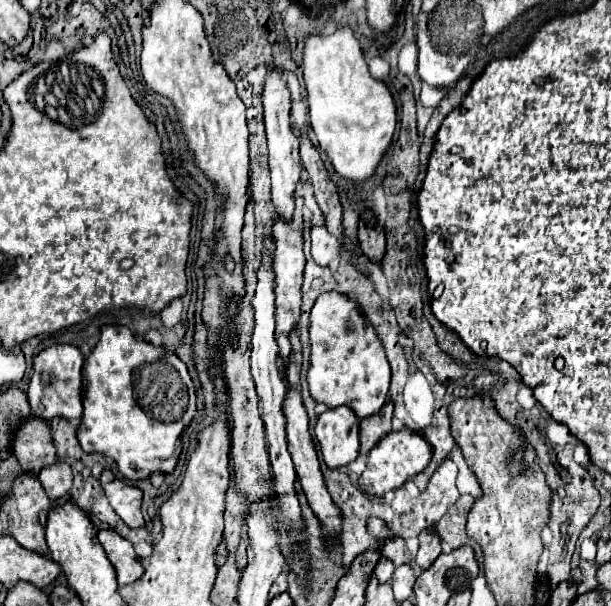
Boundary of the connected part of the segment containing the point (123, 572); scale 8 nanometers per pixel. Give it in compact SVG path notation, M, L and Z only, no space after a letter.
M112 528L100 530L98 540L100 540L102 548L106 550L106 556L110 558L110 562L116 568L120 586L136 582L144 574L144 568L142 568L138 556L134 554L134 546L128 540L124 540L116 530L112 530Z

